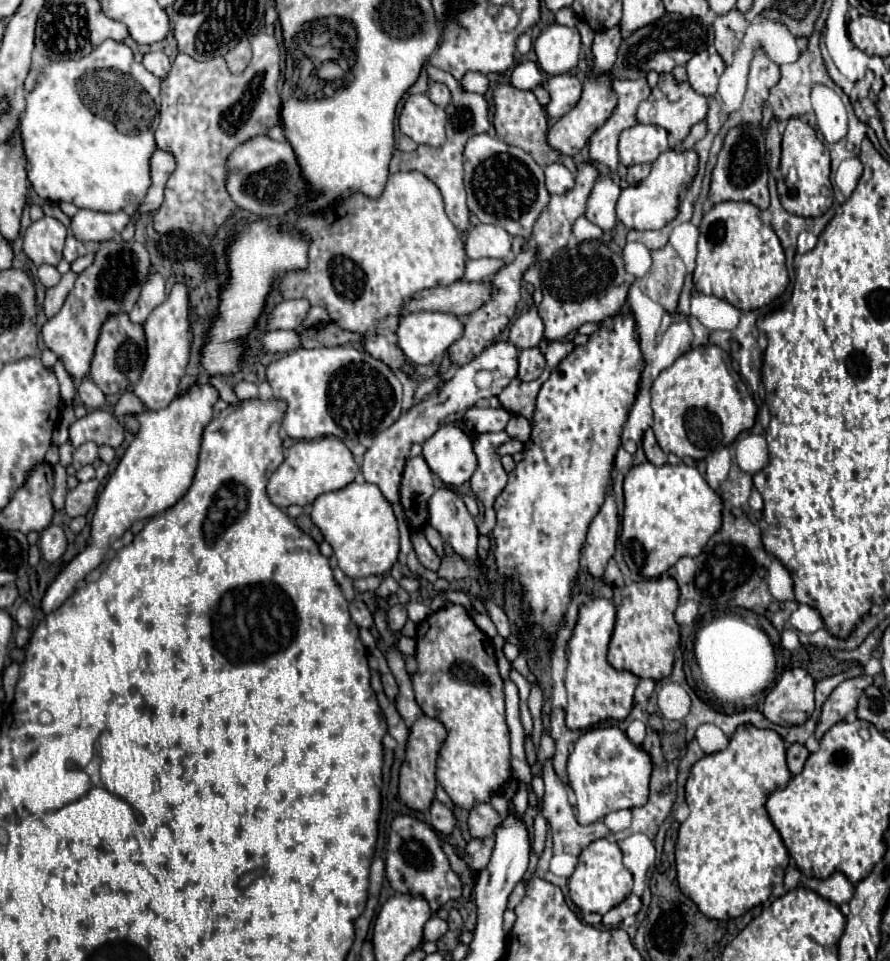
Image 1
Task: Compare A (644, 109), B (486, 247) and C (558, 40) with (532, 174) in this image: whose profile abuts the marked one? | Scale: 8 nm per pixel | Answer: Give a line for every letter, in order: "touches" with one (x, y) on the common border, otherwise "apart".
A: apart
B: touches (498, 226)
C: apart

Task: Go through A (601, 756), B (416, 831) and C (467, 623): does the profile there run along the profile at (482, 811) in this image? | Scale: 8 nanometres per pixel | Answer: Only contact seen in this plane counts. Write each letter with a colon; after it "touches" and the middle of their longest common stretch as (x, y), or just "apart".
A: apart
B: apart
C: touches (478, 804)

